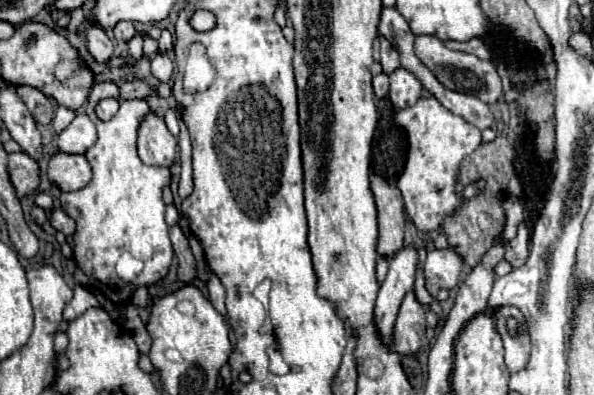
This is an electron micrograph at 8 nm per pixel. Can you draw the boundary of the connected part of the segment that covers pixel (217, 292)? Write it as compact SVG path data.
M210 274L210 280L208 280L208 300L212 302L214 310L216 310L216 312L220 312L220 314L226 318L226 322L230 322L230 320L228 320L226 306L224 306L224 298L226 298L224 286L220 284L220 280L218 280L214 274Z

